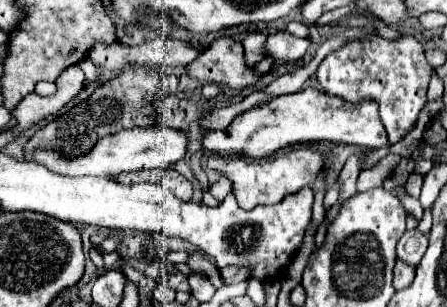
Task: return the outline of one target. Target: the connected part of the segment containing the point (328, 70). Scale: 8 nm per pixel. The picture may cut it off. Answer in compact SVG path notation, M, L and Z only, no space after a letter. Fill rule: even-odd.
M367 37L327 55L317 69L317 81L325 93L339 95L347 101L379 101L379 115L393 145L417 125L417 115L427 103L431 69L417 39L401 37L399 41L385 41L381 37Z

